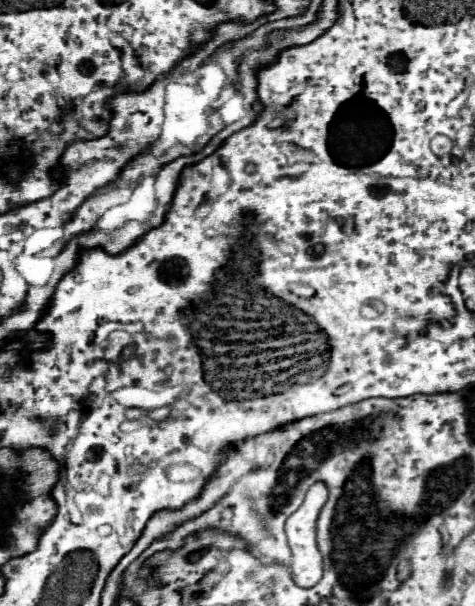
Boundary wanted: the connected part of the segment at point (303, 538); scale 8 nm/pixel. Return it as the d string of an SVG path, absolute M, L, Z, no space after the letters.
M314 482L308 488L302 506L286 522L286 536L288 536L288 544L290 544L290 550L292 550L292 578L302 588L312 588L322 578L322 554L320 554L318 544L316 544L316 520L318 520L318 514L322 510L322 506L326 504L326 500L328 500L326 484L324 482Z

